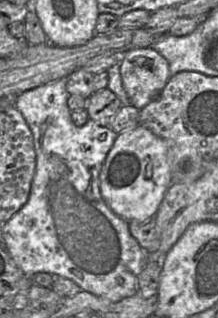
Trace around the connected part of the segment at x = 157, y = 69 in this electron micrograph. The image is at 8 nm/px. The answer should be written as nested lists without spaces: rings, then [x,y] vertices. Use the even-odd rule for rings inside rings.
[[[152,47],[127,51],[120,71],[131,104],[139,110],[158,97],[171,78],[168,61]]]

